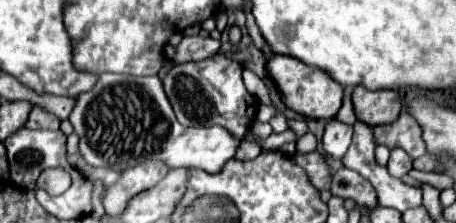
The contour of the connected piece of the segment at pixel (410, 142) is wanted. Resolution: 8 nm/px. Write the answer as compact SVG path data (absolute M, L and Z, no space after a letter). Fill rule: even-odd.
M405 112L391 124L375 126L373 136L375 136L377 146L387 146L389 150L401 148L411 158L419 158L427 152L419 124Z

